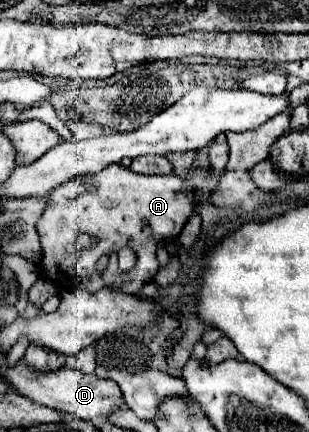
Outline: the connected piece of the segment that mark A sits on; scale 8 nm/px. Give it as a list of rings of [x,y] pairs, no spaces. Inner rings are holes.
[[[120,164],[107,166],[106,170],[97,173],[96,176],[90,178],[74,178],[70,182],[64,182],[62,186],[58,186],[58,190],[54,190],[48,196],[48,208],[42,214],[40,222],[38,222],[38,234],[40,234],[40,242],[42,242],[42,264],[44,264],[44,272],[46,278],[50,278],[54,284],[58,286],[86,286],[90,292],[96,292],[102,286],[122,286],[124,284],[124,292],[126,294],[138,294],[140,288],[146,282],[152,282],[158,272],[158,263],[154,263],[154,252],[156,246],[166,240],[166,238],[176,238],[180,234],[180,230],[184,228],[184,224],[188,222],[188,218],[192,214],[196,214],[198,204],[196,204],[196,188],[192,188],[186,180],[182,180],[176,174],[168,174],[168,176],[144,176],[144,174],[136,174],[130,168],[124,168]],[[80,232],[86,232],[90,236],[96,238],[96,244],[92,246],[92,250],[80,252],[74,248],[74,240]],[[120,248],[132,248],[138,254],[138,268],[126,272],[118,270],[118,250]],[[100,256],[108,256],[108,268],[104,270],[104,274],[98,276],[96,272],[96,262]]]

